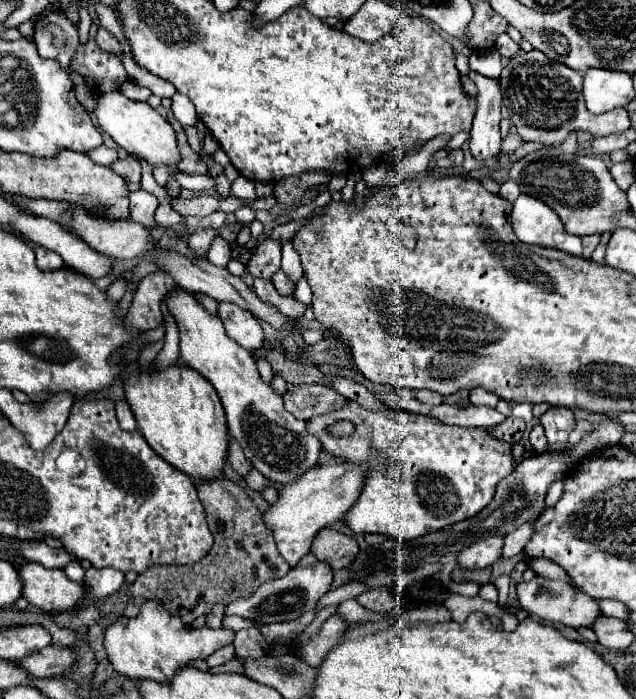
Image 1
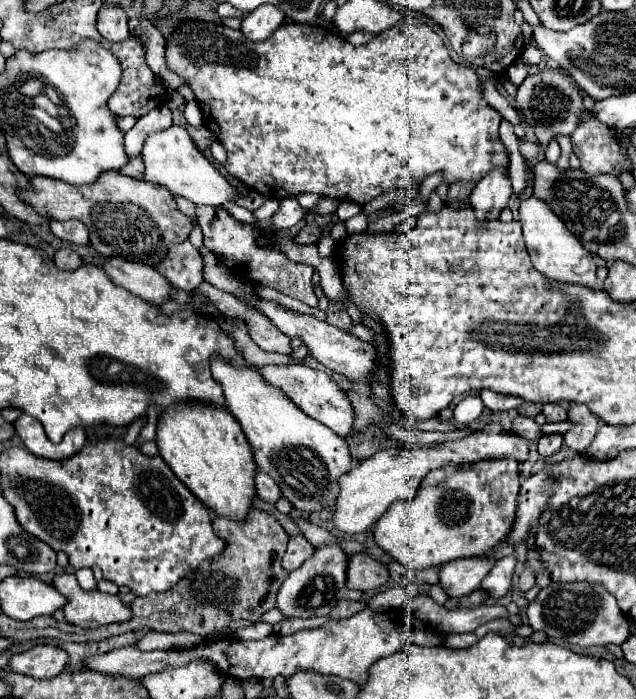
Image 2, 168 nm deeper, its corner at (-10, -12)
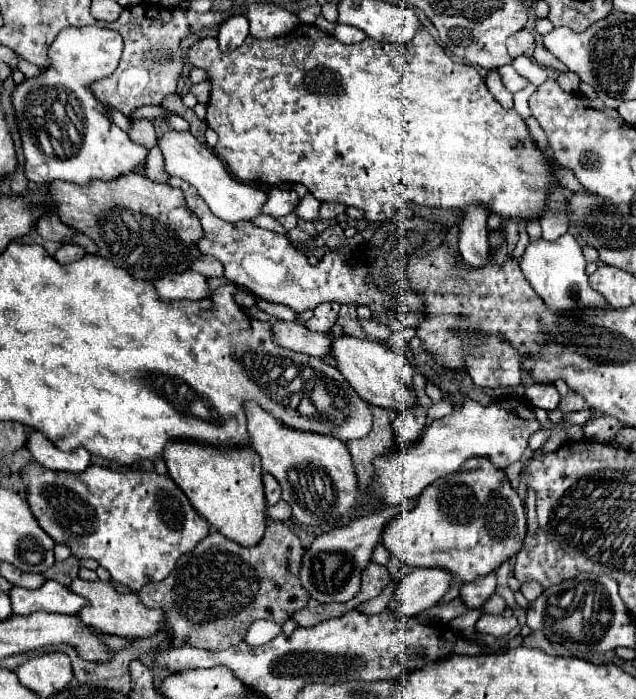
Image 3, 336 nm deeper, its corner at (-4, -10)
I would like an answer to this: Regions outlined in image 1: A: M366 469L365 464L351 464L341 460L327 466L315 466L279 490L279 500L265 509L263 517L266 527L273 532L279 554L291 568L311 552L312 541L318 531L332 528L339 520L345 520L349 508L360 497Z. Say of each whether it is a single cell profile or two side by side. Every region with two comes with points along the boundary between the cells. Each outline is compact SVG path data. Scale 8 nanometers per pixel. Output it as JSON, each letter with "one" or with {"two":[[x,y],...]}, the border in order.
{"A":"one"}

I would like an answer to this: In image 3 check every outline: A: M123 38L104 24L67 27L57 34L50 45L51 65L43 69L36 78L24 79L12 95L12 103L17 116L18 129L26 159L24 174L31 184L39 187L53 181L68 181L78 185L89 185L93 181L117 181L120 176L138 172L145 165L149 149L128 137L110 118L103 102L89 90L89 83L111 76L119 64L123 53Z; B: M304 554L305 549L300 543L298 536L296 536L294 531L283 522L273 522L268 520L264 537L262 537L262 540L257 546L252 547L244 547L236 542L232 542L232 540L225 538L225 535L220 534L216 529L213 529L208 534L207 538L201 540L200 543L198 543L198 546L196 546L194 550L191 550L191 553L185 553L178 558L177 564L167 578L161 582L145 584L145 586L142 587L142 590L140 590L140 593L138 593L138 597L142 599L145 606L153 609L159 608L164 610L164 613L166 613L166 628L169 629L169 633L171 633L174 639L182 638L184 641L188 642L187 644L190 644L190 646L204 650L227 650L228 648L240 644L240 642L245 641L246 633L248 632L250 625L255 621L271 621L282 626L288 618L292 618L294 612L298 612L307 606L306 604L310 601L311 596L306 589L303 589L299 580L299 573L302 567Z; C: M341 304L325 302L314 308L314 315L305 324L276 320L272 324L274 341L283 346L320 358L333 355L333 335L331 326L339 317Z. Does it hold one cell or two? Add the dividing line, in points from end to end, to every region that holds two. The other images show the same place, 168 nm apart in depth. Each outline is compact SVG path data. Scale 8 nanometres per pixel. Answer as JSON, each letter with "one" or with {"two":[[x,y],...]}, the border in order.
{"A":"one","B":"one","C":{"two":[[305,323],[310,329],[330,333]]}}

